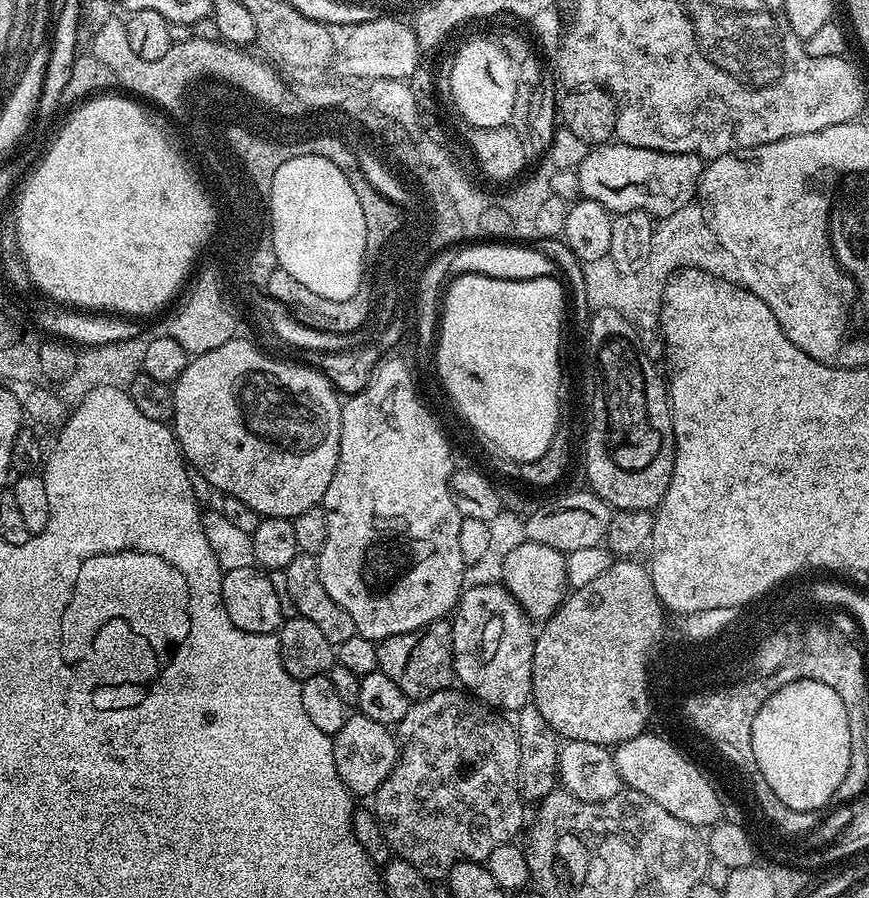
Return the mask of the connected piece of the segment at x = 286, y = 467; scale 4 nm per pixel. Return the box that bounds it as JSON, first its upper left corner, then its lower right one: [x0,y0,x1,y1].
[174,338,341,518]

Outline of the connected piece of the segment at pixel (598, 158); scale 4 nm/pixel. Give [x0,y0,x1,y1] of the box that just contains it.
[574,142,706,218]

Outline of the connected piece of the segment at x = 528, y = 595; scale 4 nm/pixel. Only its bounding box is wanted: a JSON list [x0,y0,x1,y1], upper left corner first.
[500,539,570,622]

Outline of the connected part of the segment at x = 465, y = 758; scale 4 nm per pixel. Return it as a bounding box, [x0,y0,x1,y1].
[370,687,526,882]

